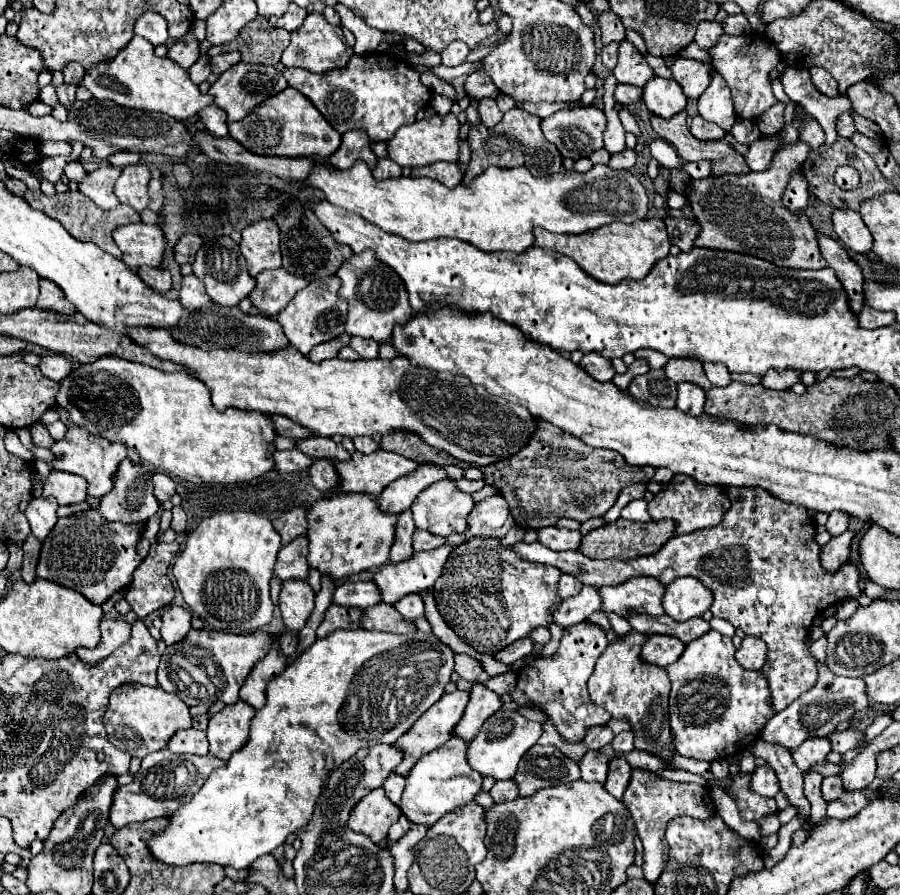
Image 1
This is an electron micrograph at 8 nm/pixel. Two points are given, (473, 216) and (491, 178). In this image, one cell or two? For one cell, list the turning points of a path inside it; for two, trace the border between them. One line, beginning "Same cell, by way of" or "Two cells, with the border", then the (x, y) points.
Same cell, by way of (488, 199)

